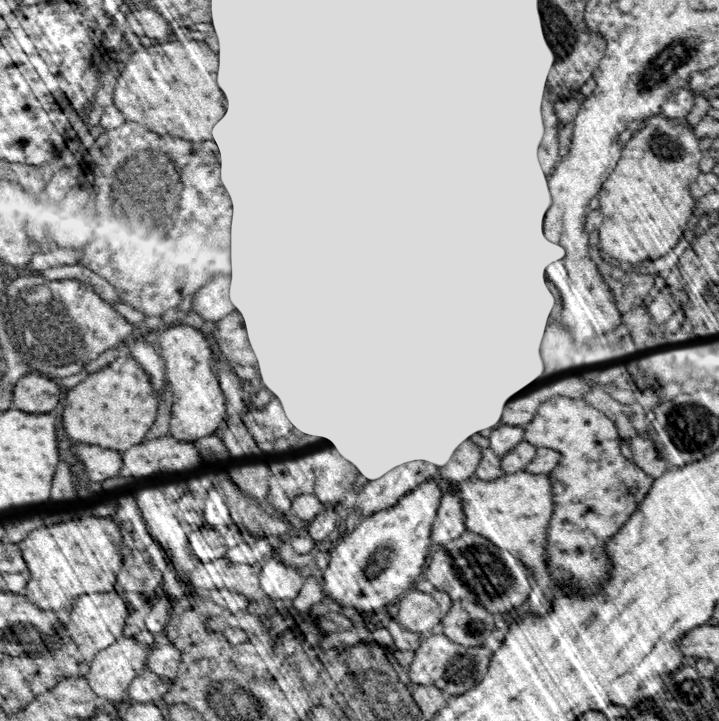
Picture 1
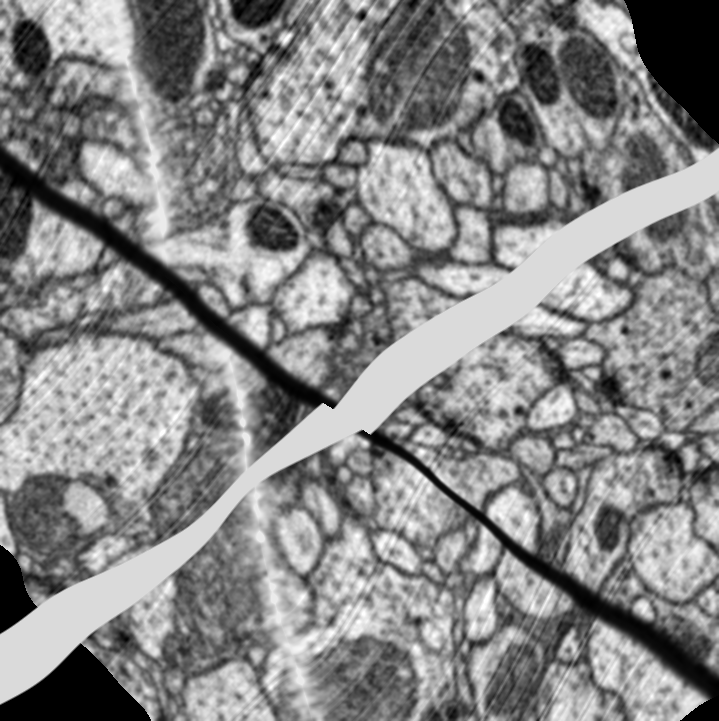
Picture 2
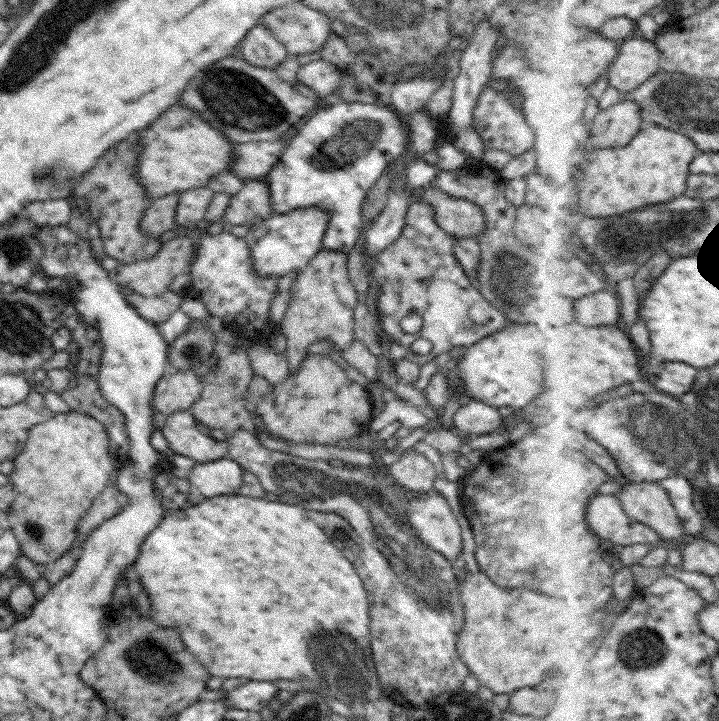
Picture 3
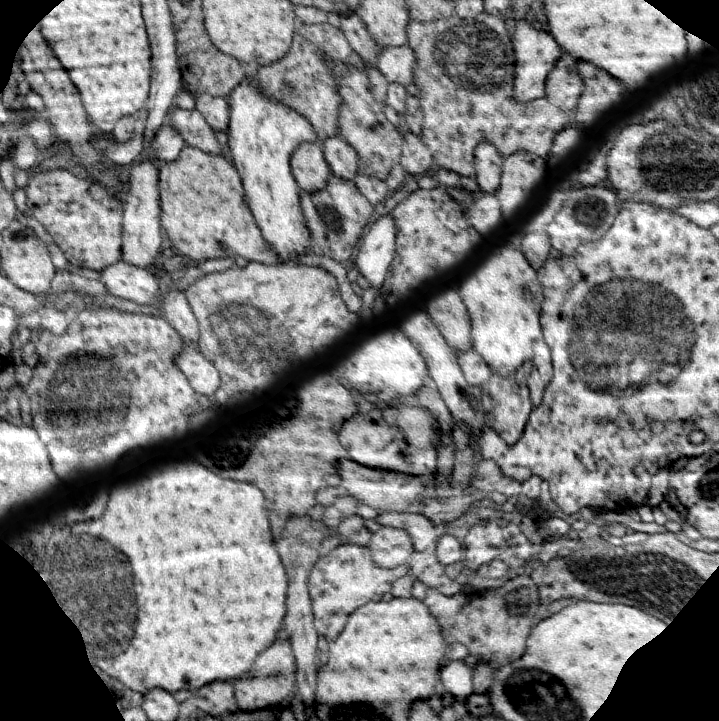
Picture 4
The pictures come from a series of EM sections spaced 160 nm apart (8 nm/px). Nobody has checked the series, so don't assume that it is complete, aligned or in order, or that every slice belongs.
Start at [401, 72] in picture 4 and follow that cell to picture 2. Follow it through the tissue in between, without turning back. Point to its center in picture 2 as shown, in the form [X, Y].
[717, 418]

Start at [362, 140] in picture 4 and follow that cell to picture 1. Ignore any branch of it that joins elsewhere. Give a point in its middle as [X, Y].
[223, 574]

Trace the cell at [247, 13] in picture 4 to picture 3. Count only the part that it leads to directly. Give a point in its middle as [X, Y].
[653, 168]

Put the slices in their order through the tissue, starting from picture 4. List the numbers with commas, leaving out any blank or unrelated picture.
4, 2, 1, 3

